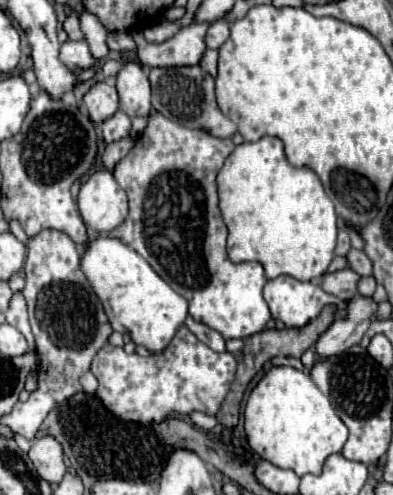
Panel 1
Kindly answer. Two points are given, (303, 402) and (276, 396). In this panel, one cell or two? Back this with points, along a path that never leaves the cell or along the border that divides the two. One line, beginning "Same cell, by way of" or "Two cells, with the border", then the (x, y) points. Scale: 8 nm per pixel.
Same cell, by way of (290, 401)

